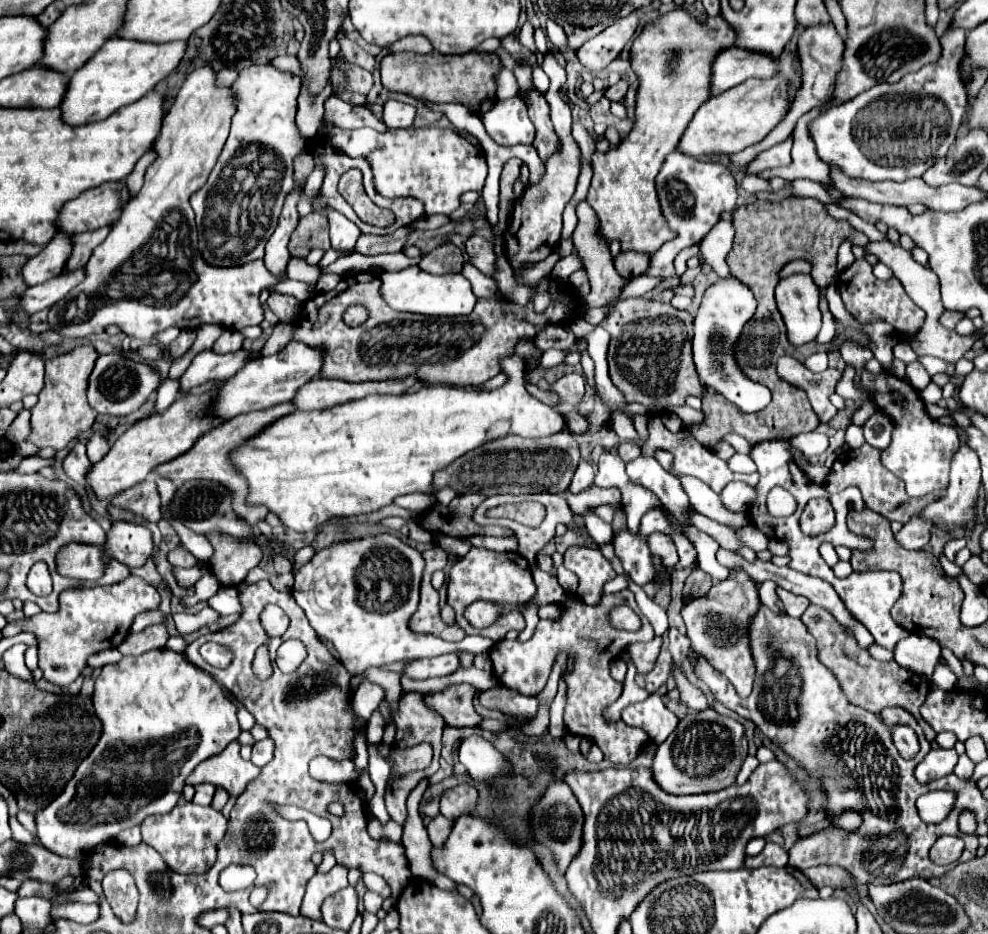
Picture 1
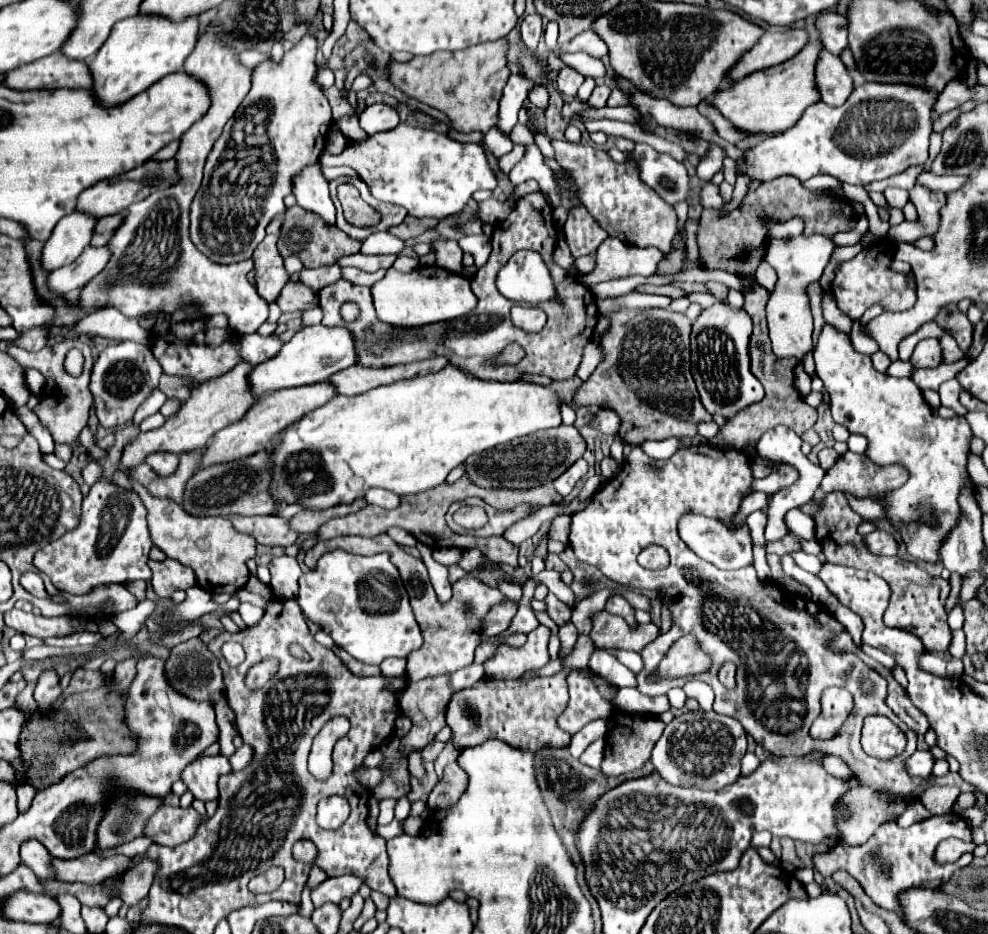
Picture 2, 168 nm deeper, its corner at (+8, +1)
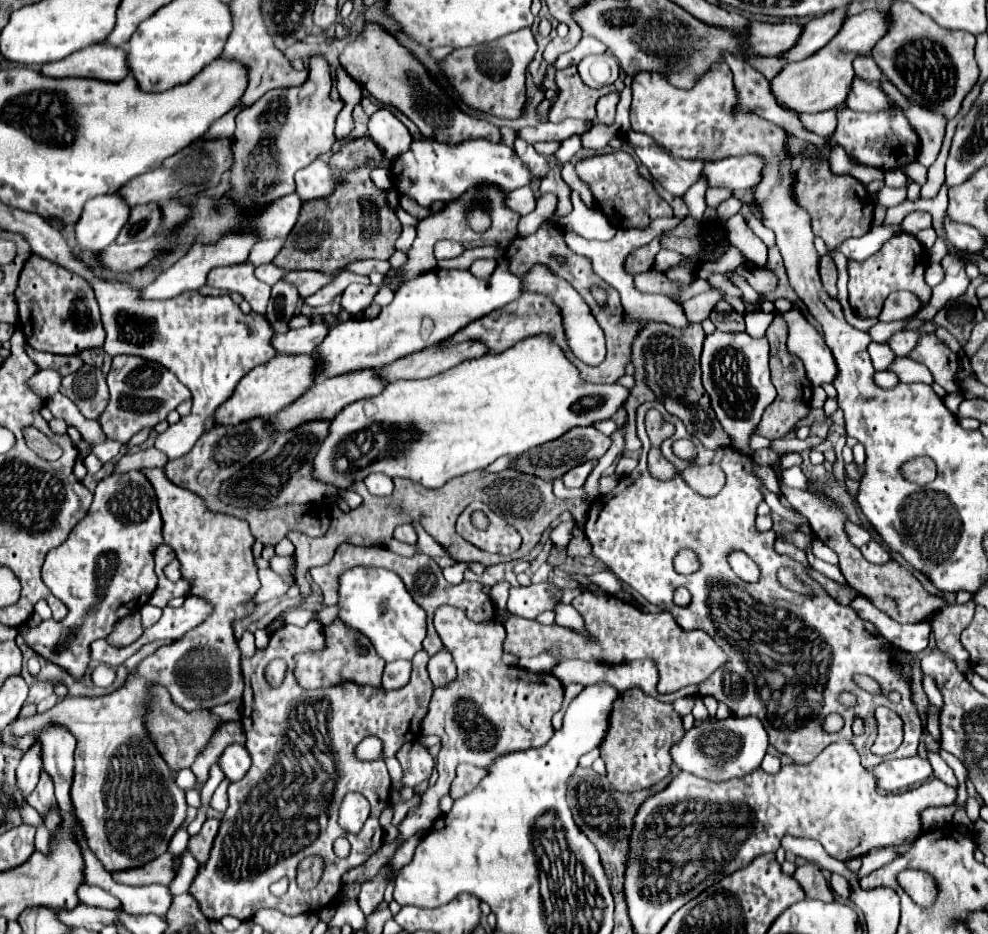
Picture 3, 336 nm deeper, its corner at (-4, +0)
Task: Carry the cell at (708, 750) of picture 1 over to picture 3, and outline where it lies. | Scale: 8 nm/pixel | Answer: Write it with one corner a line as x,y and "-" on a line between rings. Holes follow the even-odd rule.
728,716
726,720
704,720
700,726
692,726
684,738
670,748
670,756
680,770
712,782
726,782
730,778
742,778
754,772
760,766
766,748
768,736
758,718

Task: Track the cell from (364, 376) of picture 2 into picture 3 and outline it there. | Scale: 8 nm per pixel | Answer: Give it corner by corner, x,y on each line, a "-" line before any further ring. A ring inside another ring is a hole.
462,342
462,344
448,346
448,348
432,346
432,348
414,352
406,358
398,358
390,366
378,368
378,376
386,378
386,382
430,378
452,366
458,366
464,360
480,358
486,352
488,348
482,342

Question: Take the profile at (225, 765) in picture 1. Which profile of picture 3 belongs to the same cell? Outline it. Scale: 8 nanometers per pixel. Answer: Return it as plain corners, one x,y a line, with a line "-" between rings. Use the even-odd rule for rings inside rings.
224,778
224,780
220,782
220,786
216,788
212,800
210,800
210,806
212,806
214,810
218,810
218,812
224,812
226,806
228,806
228,796
226,796
226,788
228,788
228,784
230,784
230,780

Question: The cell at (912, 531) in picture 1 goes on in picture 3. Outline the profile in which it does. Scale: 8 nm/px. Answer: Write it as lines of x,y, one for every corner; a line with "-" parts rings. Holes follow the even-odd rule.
870,540
868,544
864,544
864,546
860,548
860,552
862,552
862,556
864,556
868,562
872,562
872,564
886,564
886,562
890,560
890,554
888,554
878,542
874,542
874,540

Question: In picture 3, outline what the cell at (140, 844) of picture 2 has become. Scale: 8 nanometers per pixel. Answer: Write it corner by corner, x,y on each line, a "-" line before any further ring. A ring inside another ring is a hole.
181,827
170,840
167,851
175,855
182,853
187,847
189,838
187,830

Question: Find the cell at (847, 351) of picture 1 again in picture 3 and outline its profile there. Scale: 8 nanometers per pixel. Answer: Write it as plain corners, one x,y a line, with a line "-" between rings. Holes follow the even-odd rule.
828,256
820,258
820,278
822,278
822,286
830,294
830,298
838,298
838,288
836,288
838,272
836,272
834,260
830,260

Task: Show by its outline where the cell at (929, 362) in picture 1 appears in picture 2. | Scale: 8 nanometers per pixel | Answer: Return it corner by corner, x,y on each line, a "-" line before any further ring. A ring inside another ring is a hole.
951,379
940,385
938,394
944,407
954,409
958,415
966,415
966,413
968,413
968,411
966,411
966,407
962,407
962,405
960,405
960,391
962,391
962,387
960,387
958,381
956,379

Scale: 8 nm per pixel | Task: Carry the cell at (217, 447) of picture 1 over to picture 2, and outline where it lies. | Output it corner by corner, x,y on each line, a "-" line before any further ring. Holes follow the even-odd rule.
314,383
314,385
304,385
304,387
292,387
292,389
276,389
266,393
256,405
250,407
246,417
240,421
228,425
226,429
218,431
210,445
204,449
204,459
202,467
222,463
222,461
236,461
242,457
250,457
252,453
258,453
260,449
266,449
274,445
278,433
282,433
286,427
294,425
298,419
302,419
306,413
318,409
326,401
330,401
336,395
336,389
332,383

